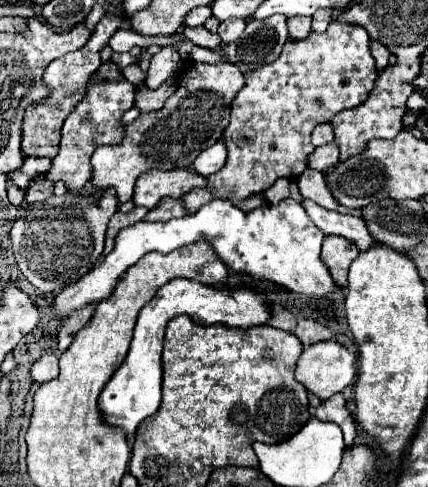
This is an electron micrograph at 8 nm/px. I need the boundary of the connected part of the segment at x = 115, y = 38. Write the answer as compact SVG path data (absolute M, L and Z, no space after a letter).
M118 29L112 35L108 45L112 47L112 51L120 51L122 53L122 51L130 51L134 45L140 45L140 47L158 45L158 41L156 41L156 37L140 37L138 33L134 33L130 29Z

